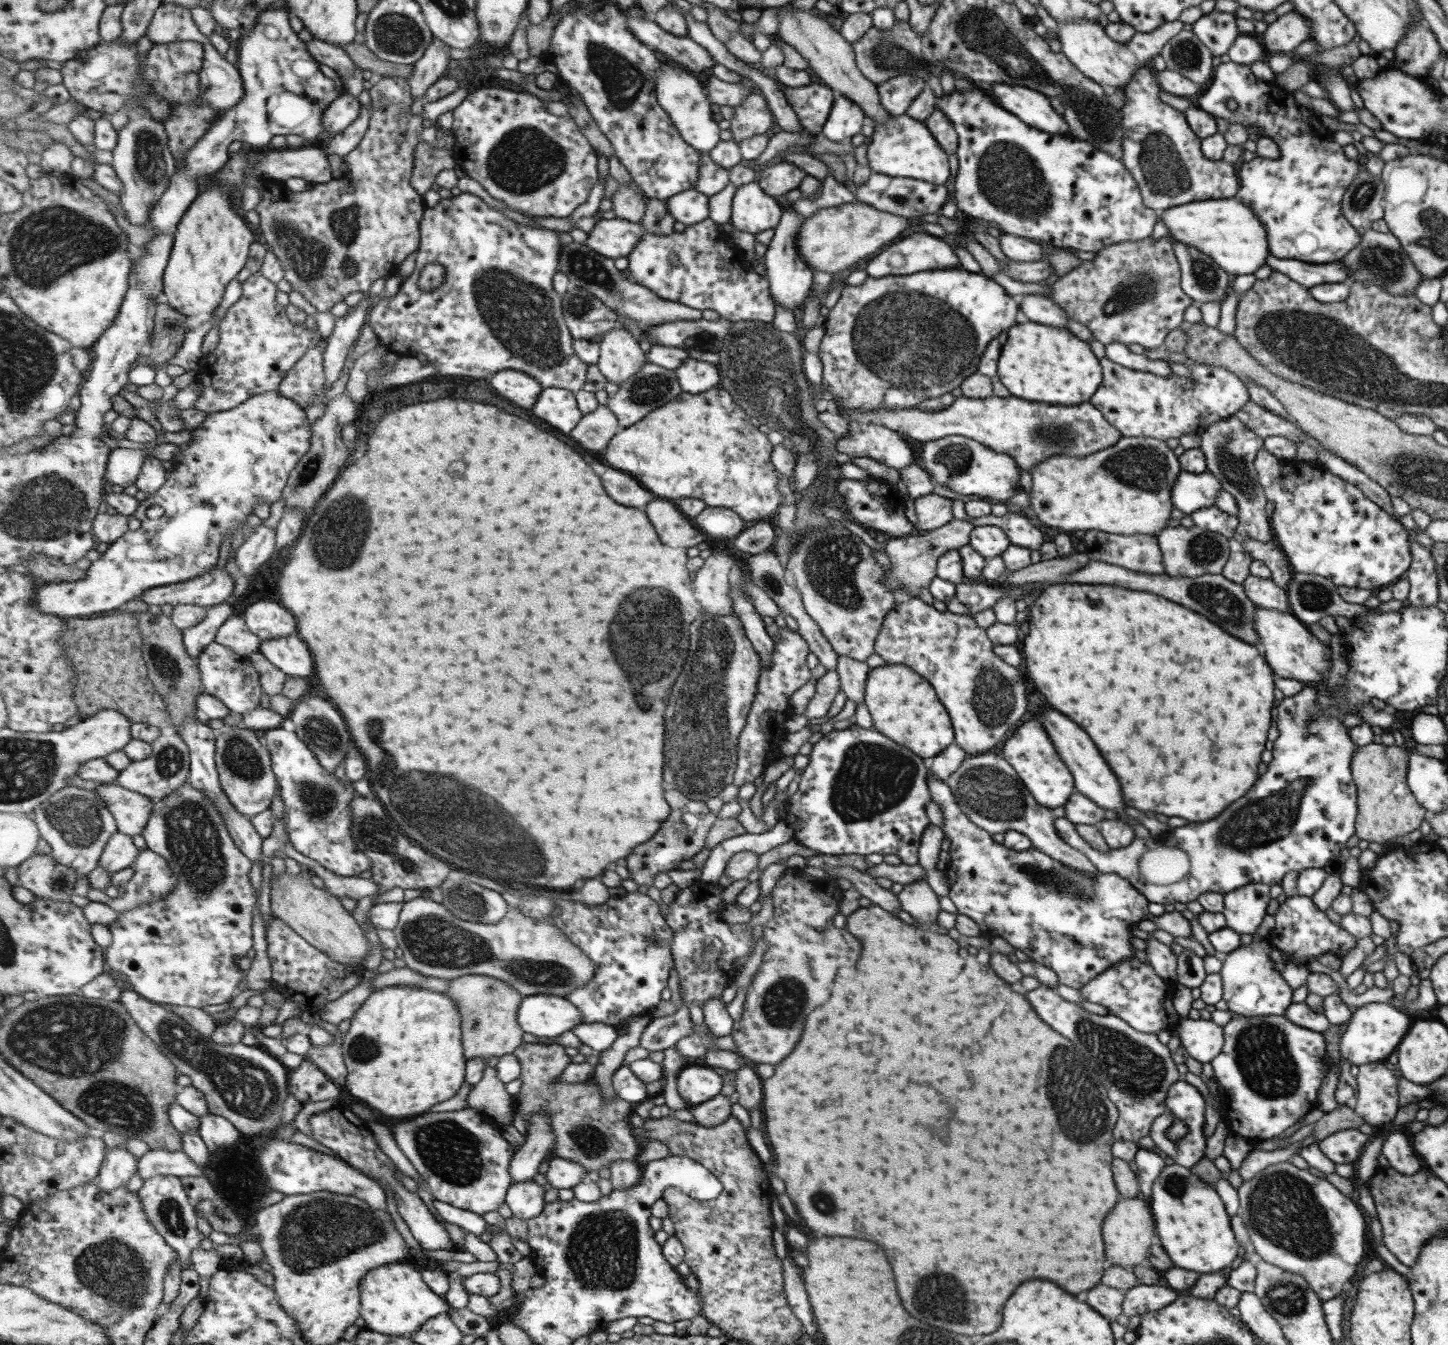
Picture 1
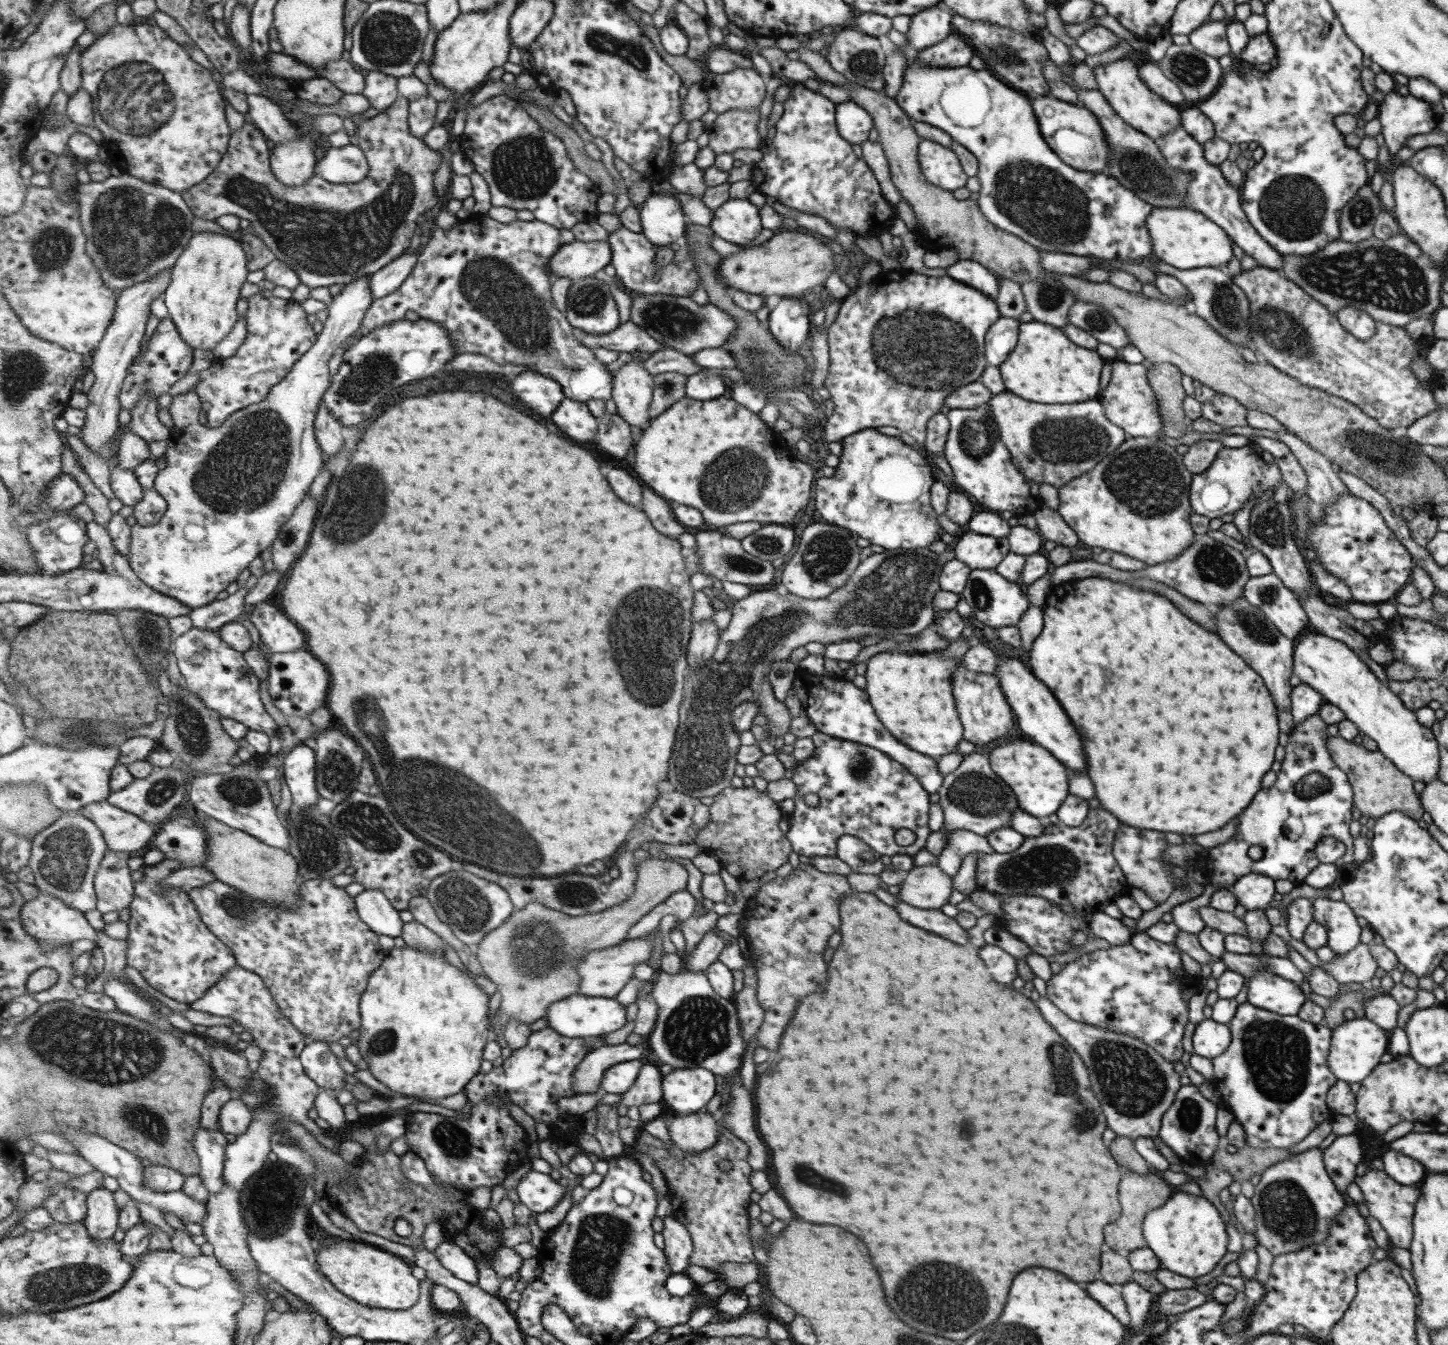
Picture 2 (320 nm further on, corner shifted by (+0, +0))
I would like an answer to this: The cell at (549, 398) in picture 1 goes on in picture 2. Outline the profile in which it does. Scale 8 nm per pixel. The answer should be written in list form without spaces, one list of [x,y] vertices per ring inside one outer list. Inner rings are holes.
[[[570,398],[561,403],[551,420],[571,438],[579,438],[583,442],[594,440],[599,431],[598,417],[590,411],[588,403]]]

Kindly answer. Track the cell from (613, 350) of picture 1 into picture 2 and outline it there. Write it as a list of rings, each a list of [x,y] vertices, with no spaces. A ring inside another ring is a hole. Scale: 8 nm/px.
[[[641,357],[623,364],[614,378],[614,401],[618,414],[631,426],[645,428],[652,420],[654,376],[641,363]]]

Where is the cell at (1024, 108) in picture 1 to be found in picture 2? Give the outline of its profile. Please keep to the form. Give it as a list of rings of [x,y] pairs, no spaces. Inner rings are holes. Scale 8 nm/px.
[[[1035,96],[1030,105],[1037,119],[1045,144],[1067,167],[1087,173],[1104,173],[1109,159],[1109,148],[1103,129],[1095,115],[1080,104],[1071,104],[1051,96]]]

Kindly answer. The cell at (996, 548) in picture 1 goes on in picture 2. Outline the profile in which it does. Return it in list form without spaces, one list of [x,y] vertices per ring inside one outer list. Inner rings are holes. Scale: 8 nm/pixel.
[[[966,532],[957,538],[957,542],[952,545],[954,558],[966,564],[970,570],[994,569],[1001,559],[1008,553],[1008,542],[1006,537],[997,538],[979,533]]]

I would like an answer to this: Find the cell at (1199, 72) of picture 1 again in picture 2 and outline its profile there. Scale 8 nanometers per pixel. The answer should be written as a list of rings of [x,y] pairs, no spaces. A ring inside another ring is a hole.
[[[1172,43],[1157,61],[1157,66],[1177,85],[1183,95],[1184,105],[1199,102],[1209,97],[1220,82],[1221,67],[1213,56],[1199,52],[1190,43],[1175,45]]]

